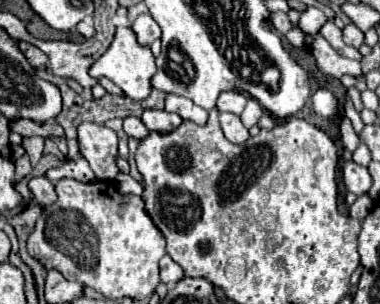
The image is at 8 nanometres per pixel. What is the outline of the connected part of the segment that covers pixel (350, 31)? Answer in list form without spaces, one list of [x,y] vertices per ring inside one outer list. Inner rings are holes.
[[[348,24],[348,26],[344,28],[344,42],[346,42],[348,46],[360,48],[362,40],[364,40],[364,34],[362,34],[362,30],[360,30],[360,28],[356,28],[354,24]]]

